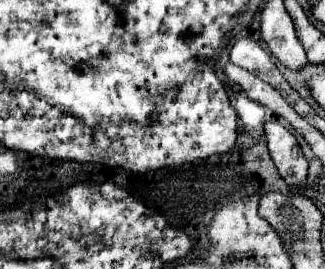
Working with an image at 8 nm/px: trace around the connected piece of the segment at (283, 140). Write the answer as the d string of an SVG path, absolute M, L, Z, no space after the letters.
M279 122L265 124L265 136L271 158L289 186L303 188L307 182L307 160L295 140L295 136Z

